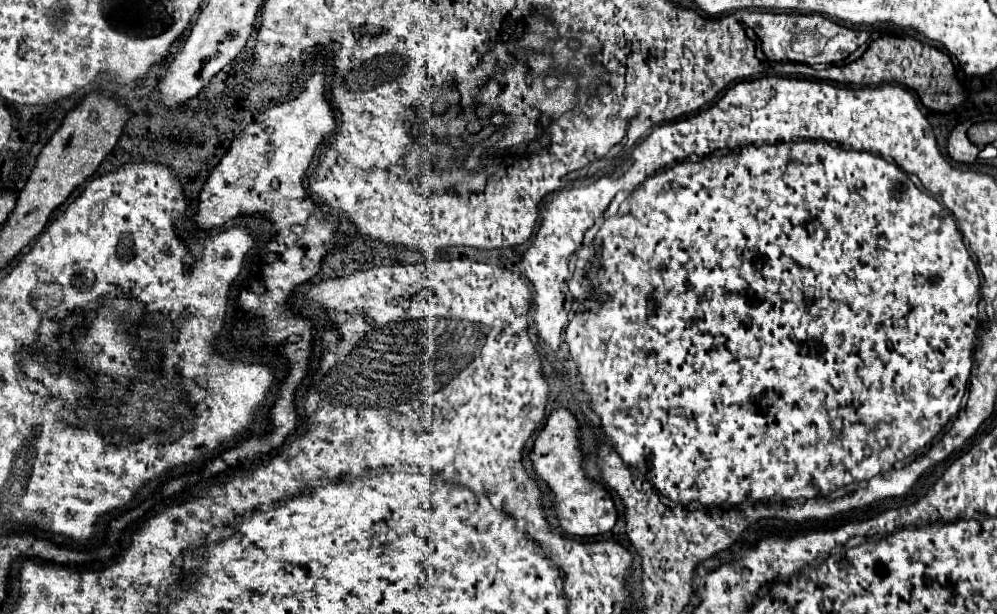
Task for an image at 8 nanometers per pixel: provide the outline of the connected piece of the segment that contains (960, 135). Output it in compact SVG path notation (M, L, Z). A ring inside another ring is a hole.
M957 124L949 136L949 142L947 142L947 150L949 150L949 156L955 160L955 162L963 162L963 164L973 164L977 162L977 154L981 150L981 146L973 144L967 136L967 128L969 124Z

